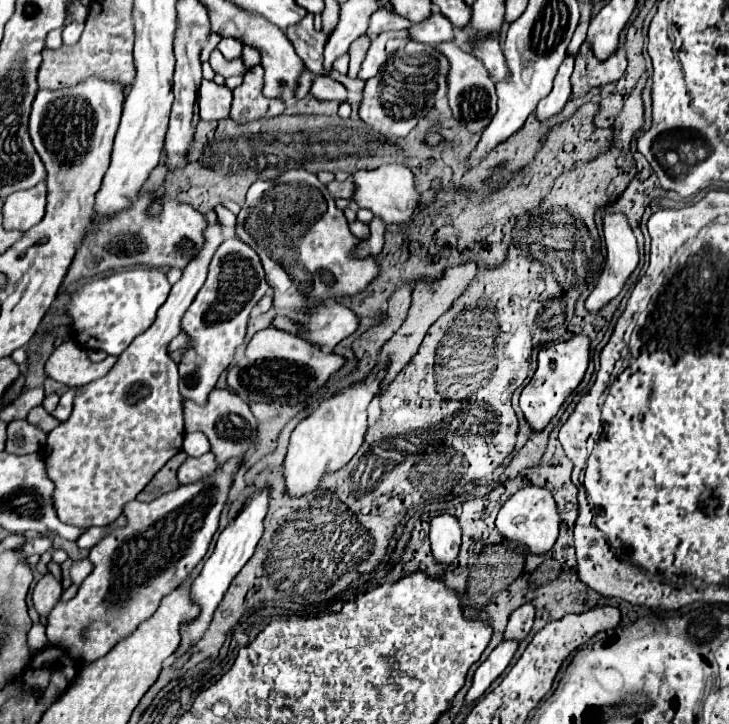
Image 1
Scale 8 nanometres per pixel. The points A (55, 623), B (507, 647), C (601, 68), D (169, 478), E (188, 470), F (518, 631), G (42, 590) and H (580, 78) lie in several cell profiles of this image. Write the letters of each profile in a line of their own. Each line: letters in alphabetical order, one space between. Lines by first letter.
A
B
C H
D
E
F
G

